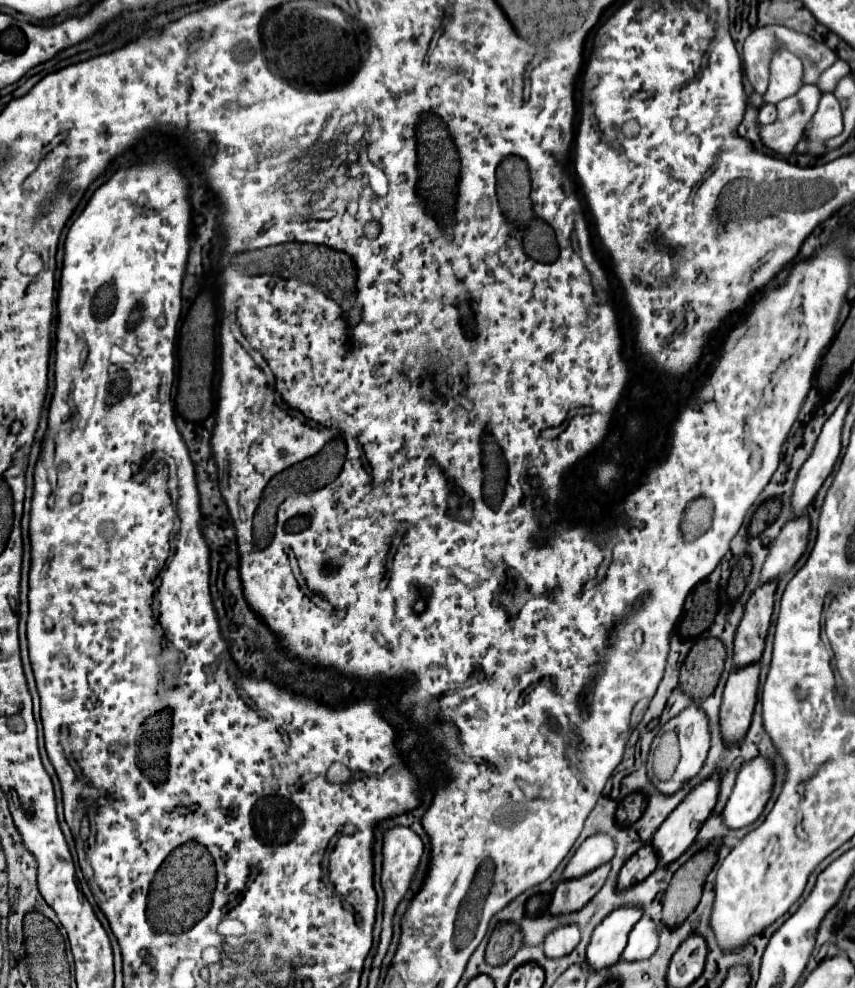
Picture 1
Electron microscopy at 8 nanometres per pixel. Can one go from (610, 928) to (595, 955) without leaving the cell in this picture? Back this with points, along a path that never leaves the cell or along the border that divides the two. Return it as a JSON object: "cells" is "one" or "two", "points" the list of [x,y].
{"cells":"one","points":[[607,942]]}

